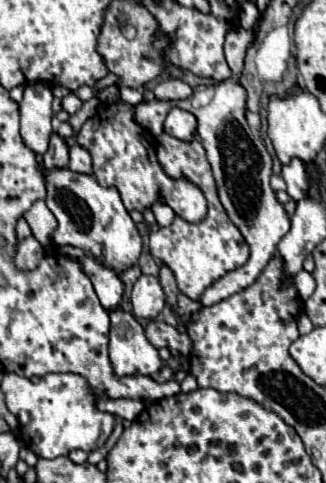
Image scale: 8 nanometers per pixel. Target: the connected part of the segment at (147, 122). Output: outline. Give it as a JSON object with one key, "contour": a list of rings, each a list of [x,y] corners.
{"contour":[[[231,30],[225,38],[225,58],[227,64],[233,72],[233,76],[221,84],[215,86],[215,96],[213,100],[203,106],[203,108],[193,108],[191,100],[143,100],[141,104],[137,104],[133,108],[133,118],[135,122],[145,128],[147,132],[151,132],[153,136],[159,136],[163,132],[163,122],[167,112],[173,106],[179,106],[187,112],[191,112],[197,118],[197,134],[203,140],[203,146],[207,150],[207,158],[211,162],[213,168],[213,176],[217,178],[217,188],[219,188],[219,198],[229,214],[229,218],[233,218],[233,224],[241,230],[245,242],[251,248],[251,256],[247,260],[245,266],[225,274],[223,278],[219,278],[217,282],[213,282],[201,296],[199,296],[199,304],[205,306],[213,306],[237,292],[241,292],[243,288],[251,286],[259,274],[263,272],[263,268],[267,266],[267,262],[271,260],[271,256],[275,254],[277,242],[289,232],[289,216],[285,214],[283,206],[277,202],[275,192],[269,186],[269,178],[271,178],[271,158],[267,154],[267,148],[263,144],[263,140],[259,138],[259,134],[253,134],[251,128],[247,126],[245,120],[245,90],[243,86],[237,82],[239,74],[243,70],[243,58],[245,52],[249,48],[249,44],[253,42],[253,32],[249,30]]]}

